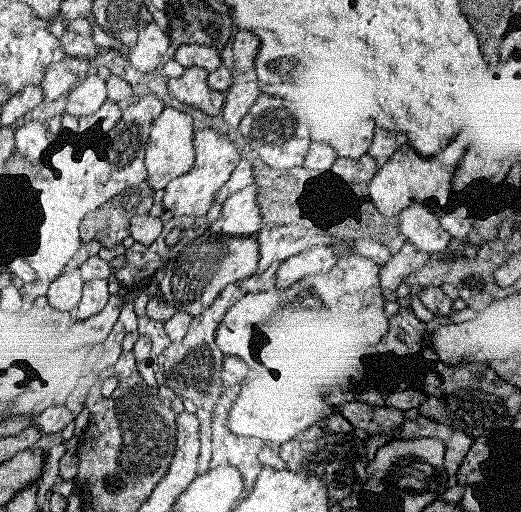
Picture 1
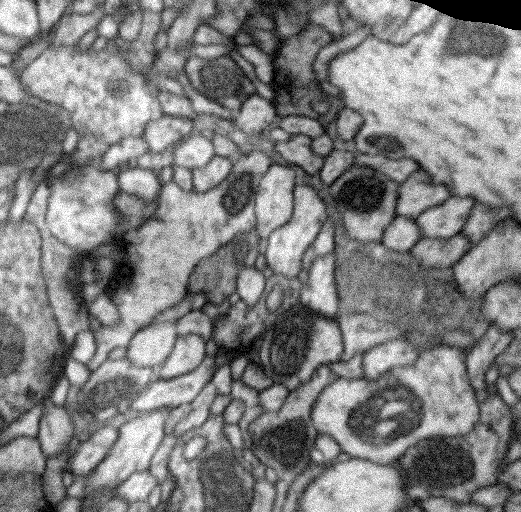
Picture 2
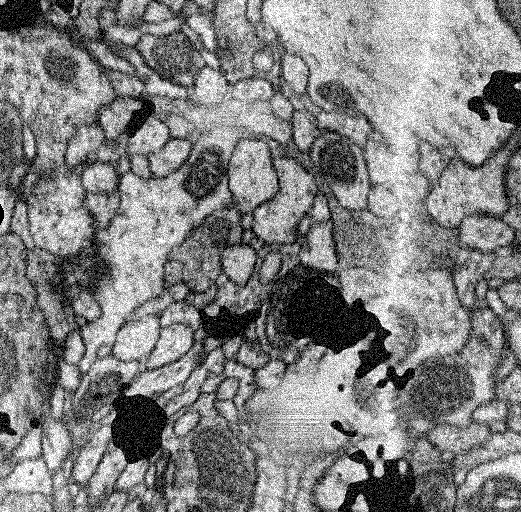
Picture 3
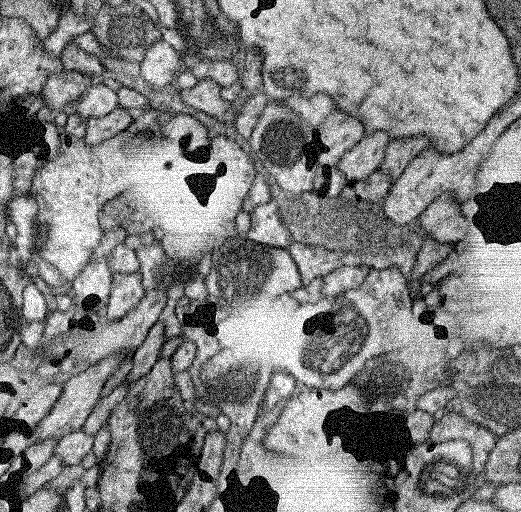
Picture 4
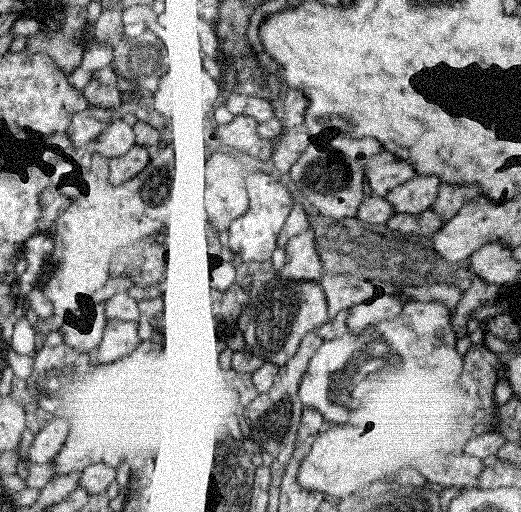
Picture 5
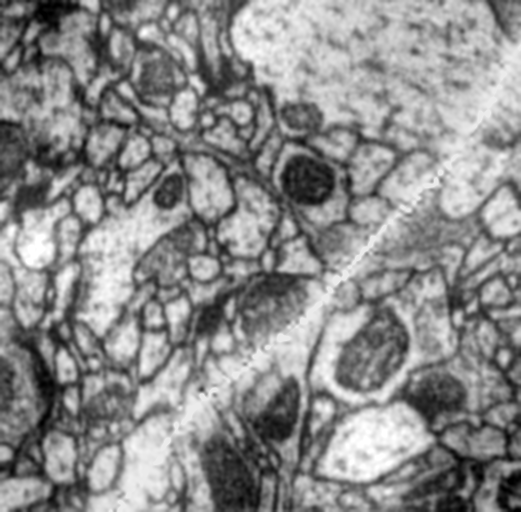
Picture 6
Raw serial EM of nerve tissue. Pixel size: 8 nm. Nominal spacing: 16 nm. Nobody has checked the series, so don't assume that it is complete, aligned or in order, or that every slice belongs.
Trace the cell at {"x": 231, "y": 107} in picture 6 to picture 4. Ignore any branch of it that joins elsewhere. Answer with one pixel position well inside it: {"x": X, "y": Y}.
{"x": 225, "y": 73}

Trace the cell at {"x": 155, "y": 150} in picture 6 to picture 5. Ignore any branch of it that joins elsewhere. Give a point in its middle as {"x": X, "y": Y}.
{"x": 146, "y": 135}

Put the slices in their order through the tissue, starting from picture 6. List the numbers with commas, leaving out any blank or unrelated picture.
6, 4, 5, 1, 2, 3

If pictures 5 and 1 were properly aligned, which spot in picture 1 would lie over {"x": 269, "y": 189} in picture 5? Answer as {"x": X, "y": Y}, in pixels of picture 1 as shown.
{"x": 218, "y": 145}

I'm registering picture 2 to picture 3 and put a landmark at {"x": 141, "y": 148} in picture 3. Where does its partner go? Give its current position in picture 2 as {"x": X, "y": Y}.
{"x": 185, "y": 162}

